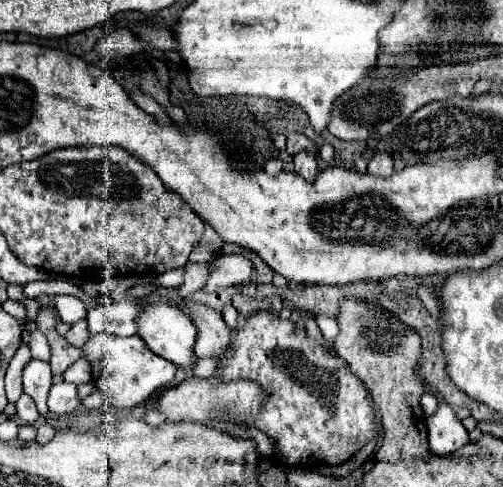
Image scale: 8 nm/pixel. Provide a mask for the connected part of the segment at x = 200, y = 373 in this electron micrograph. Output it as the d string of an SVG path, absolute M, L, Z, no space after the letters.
M216 358L198 359L193 375L201 378L211 377L217 370L218 361Z

